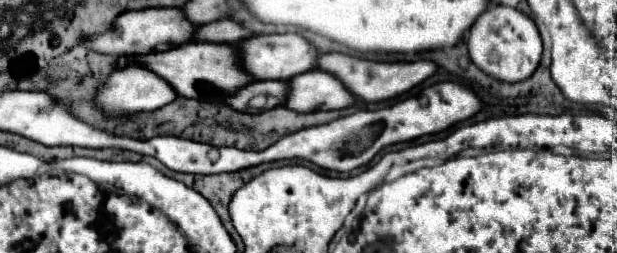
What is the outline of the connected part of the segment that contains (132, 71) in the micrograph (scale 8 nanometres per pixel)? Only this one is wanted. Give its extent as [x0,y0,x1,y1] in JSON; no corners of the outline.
[98,63,178,115]

